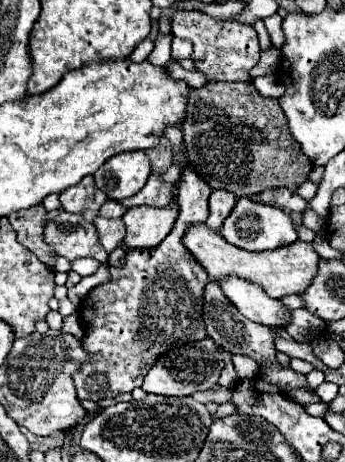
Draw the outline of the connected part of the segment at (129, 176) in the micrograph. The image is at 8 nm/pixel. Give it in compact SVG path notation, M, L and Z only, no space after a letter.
M128 151L110 157L96 173L96 187L108 195L108 199L122 201L138 193L152 173L150 161L144 151Z

